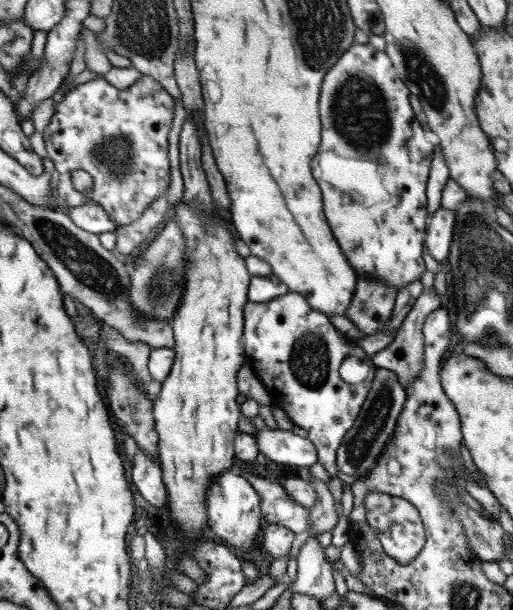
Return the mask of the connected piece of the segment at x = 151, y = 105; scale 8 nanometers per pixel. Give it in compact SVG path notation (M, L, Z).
M148 74L131 88L121 90L105 80L104 75L96 75L91 82L75 86L56 107L49 126L43 132L47 157L55 164L57 196L69 207L87 204L87 194L79 192L73 184L73 172L84 170L92 177L91 199L100 204L119 227L139 220L143 213L165 195L171 182L171 162L169 162L169 132L175 118L174 96L169 94L158 80Z

